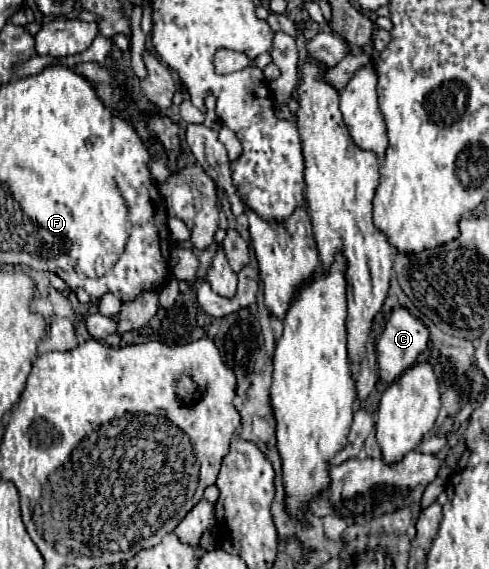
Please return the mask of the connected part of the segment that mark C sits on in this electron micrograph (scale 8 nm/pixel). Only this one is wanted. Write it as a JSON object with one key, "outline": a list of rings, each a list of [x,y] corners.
{"outline":[[[393,308],[377,340],[377,364],[381,370],[381,380],[385,384],[391,384],[403,370],[407,370],[407,366],[417,362],[419,354],[425,348],[429,348],[429,330],[425,328],[425,324],[413,314],[409,314],[405,308]]]}

